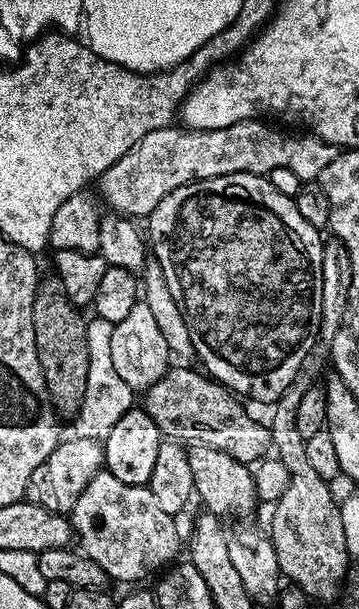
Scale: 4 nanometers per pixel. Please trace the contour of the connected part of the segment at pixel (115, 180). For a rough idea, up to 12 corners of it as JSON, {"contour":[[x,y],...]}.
{"contour":[[263,119],[150,130],[99,177],[147,218],[178,186],[235,172],[315,181],[338,149]]}

